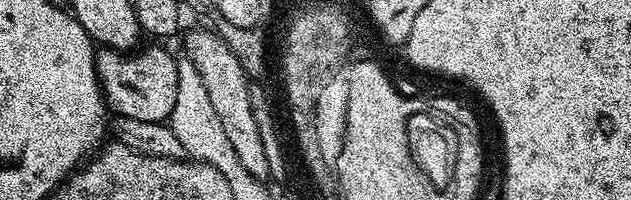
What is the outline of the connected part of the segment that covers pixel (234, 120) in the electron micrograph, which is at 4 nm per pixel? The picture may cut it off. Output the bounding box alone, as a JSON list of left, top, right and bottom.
[187,32,270,181]

